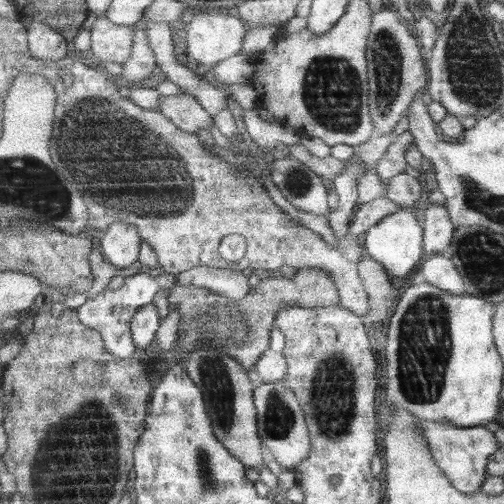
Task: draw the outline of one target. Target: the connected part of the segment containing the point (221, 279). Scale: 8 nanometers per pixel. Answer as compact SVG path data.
M197 266L179 273L179 283L183 286L197 285L199 288L213 289L220 295L243 301L252 289L247 276L241 270Z

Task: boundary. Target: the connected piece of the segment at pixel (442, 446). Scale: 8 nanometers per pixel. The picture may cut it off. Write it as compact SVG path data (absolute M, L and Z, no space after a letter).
M420 420L421 429L425 433L425 439L429 441L429 446L437 464L449 477L457 490L465 494L475 494L487 478L487 467L492 454L500 450L500 442L496 433L477 426L472 428L457 428L449 422L433 422L430 420Z

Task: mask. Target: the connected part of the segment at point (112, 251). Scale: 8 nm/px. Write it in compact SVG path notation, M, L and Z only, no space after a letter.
M124 222L112 223L108 230L101 234L101 252L111 264L129 269L132 264L140 260L142 241L139 229L135 225Z

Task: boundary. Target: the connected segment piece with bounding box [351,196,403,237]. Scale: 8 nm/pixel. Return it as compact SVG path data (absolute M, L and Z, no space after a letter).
M381 197L358 205L358 211L352 220L353 237L367 232L386 216L399 212L403 207L390 198Z

